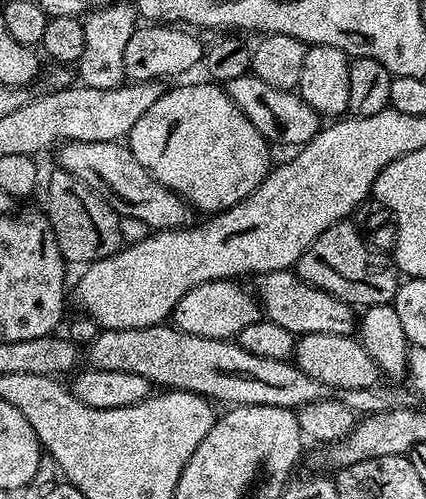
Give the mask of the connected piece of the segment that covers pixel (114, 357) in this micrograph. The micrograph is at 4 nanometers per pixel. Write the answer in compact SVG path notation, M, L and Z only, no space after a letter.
M167 322L130 328L114 326L104 328L86 345L85 350L87 350L86 363L97 370L125 370L125 374L141 374L141 378L145 378L148 385L176 392L196 392L198 396L208 397L215 402L224 400L227 406L264 404L297 410L303 404L325 400L329 396L329 389L324 384L309 378L309 374L302 372L291 360L257 358L257 354L249 354L249 350L242 348L238 342L189 334Z

